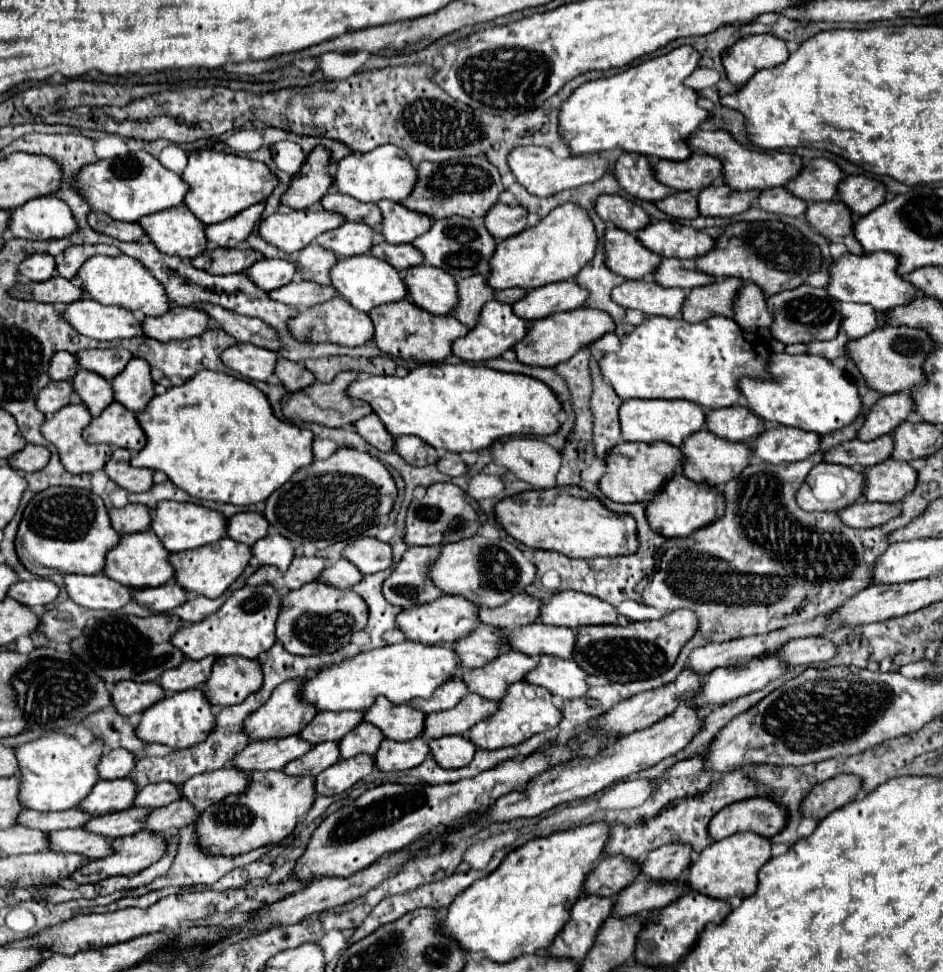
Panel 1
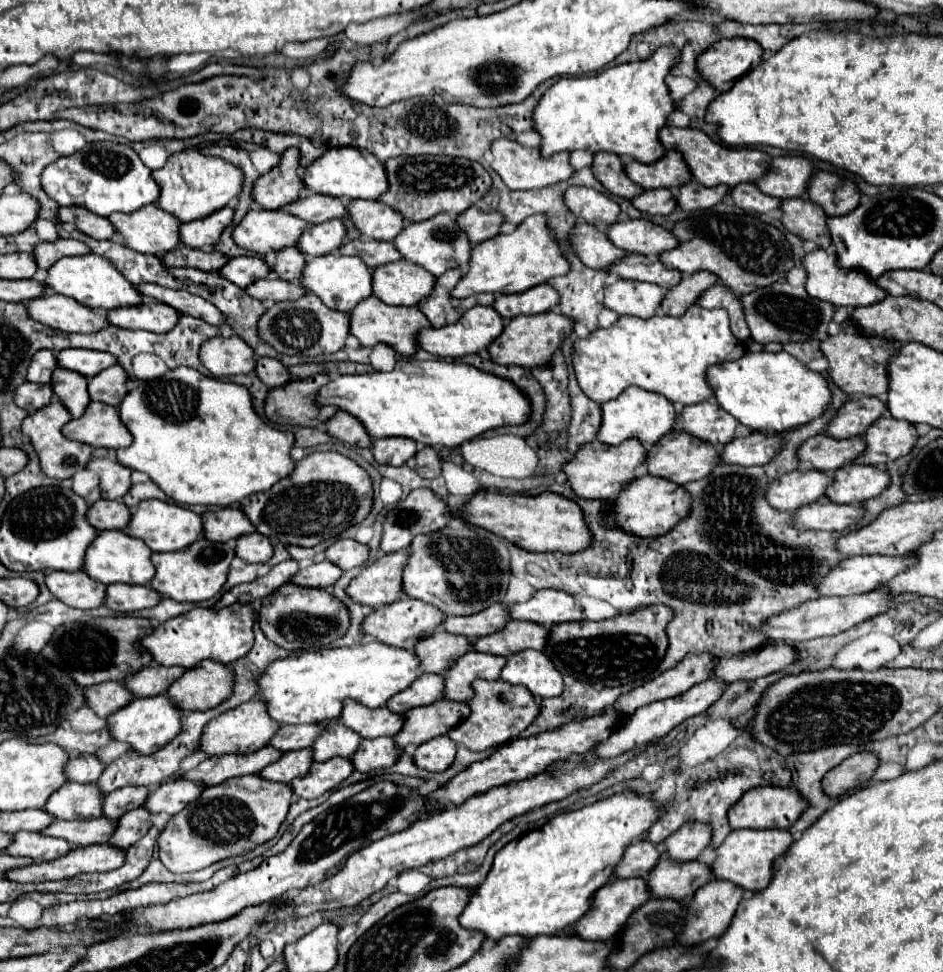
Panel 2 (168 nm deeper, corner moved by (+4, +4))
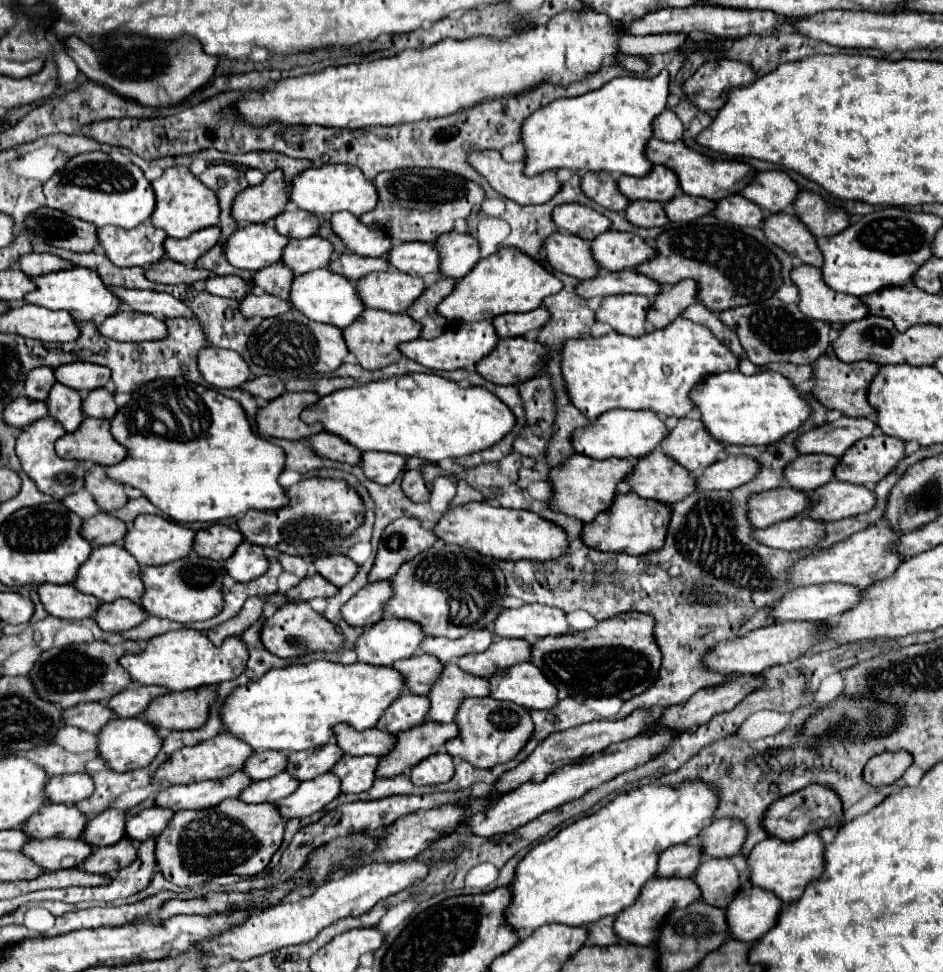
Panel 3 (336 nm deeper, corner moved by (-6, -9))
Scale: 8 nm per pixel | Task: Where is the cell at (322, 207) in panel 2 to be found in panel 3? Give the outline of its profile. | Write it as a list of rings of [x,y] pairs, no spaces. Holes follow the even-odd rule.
[[[291,201],[284,208],[284,213],[280,213],[274,219],[274,225],[276,225],[276,231],[292,239],[312,237],[320,229],[320,221],[316,215],[308,215],[308,211],[300,211],[300,208]]]

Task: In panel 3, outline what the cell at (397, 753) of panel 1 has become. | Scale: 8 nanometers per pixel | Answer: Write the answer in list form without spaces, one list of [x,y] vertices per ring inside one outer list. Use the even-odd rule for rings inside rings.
[[[344,755],[332,769],[342,779],[342,793],[362,793],[372,787],[376,779],[376,767],[380,763],[380,757],[374,755],[362,755],[362,757],[350,757]]]

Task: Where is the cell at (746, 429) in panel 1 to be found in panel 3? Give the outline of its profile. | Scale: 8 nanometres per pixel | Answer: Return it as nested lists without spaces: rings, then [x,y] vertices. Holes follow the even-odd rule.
[[[686,417],[668,433],[662,441],[662,449],[696,475],[726,455],[724,443],[716,443],[716,439],[704,431],[704,423],[700,423],[700,419]]]

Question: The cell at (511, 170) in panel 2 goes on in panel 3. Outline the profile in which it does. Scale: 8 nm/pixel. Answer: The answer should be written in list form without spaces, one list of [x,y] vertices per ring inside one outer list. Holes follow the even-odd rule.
[[[474,151],[468,157],[468,163],[472,163],[476,167],[476,171],[482,173],[488,179],[488,183],[502,197],[506,197],[518,205],[540,205],[540,203],[546,203],[548,199],[552,199],[560,191],[560,181],[558,181],[556,171],[546,171],[546,173],[540,173],[536,177],[526,177],[524,163],[508,163],[500,155],[500,151]]]

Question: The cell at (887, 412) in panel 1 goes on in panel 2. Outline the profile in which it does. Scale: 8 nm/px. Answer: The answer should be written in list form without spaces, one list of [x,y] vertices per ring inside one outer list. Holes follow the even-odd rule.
[[[870,396],[852,398],[836,412],[836,416],[826,426],[824,434],[832,438],[860,436],[884,412],[886,412],[886,404],[880,402],[878,398],[870,398]]]

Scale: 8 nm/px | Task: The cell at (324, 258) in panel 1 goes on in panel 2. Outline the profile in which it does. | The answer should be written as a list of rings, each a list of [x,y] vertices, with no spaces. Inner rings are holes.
[[[290,246],[276,252],[276,262],[274,266],[270,266],[270,270],[286,282],[298,282],[302,274],[302,266],[304,266],[302,254],[298,254],[296,246]]]

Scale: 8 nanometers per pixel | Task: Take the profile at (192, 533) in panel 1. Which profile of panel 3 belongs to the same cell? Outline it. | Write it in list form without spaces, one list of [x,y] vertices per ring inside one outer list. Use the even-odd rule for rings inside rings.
[[[138,515],[134,521],[134,529],[130,529],[126,533],[124,547],[136,557],[136,561],[142,567],[164,565],[164,563],[172,563],[176,559],[184,559],[184,555],[188,555],[192,551],[192,535],[196,535],[192,529],[188,529],[180,523],[174,523],[170,519],[164,519],[160,515]]]

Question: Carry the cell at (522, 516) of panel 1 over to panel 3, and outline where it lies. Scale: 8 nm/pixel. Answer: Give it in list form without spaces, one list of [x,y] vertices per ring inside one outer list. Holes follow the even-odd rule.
[[[488,501],[450,507],[434,527],[434,533],[446,543],[472,547],[486,557],[506,559],[506,561],[520,561],[528,557],[560,559],[560,555],[568,549],[568,535],[564,535],[564,529],[556,527],[556,523],[540,519],[540,515],[536,515],[534,511],[504,509]]]

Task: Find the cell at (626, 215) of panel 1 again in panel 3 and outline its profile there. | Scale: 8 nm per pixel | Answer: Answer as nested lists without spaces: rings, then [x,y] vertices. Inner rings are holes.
[[[580,203],[556,207],[552,211],[552,219],[560,231],[566,229],[566,231],[570,231],[586,241],[596,239],[600,233],[604,233],[612,227],[610,219],[606,219],[596,209],[580,205]]]

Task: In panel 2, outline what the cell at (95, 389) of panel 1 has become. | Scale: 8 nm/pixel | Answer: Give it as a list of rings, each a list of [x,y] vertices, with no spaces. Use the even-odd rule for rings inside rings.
[[[56,368],[52,374],[52,382],[50,382],[54,394],[60,398],[60,402],[66,406],[66,410],[70,412],[72,418],[78,418],[84,414],[90,398],[86,394],[86,378],[82,374],[64,370],[64,368]]]

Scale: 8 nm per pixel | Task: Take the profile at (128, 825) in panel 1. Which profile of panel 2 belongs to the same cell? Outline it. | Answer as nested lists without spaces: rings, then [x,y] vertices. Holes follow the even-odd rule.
[[[106,818],[74,820],[74,822],[54,820],[40,834],[62,838],[70,842],[70,848],[80,848],[92,844],[106,844],[110,840],[110,834],[114,834],[114,826],[116,822],[106,822]]]

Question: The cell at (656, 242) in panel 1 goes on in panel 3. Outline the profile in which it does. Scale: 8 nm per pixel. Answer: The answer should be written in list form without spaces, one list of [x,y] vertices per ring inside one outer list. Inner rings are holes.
[[[610,229],[592,241],[592,253],[602,269],[624,271],[636,269],[644,263],[644,259],[652,259],[652,255],[656,255],[656,247],[648,245],[636,233],[620,233]]]

